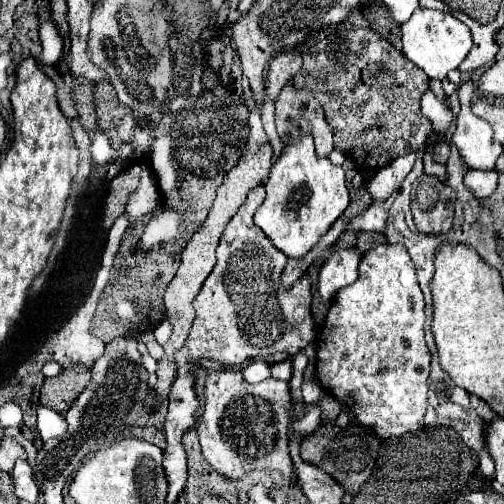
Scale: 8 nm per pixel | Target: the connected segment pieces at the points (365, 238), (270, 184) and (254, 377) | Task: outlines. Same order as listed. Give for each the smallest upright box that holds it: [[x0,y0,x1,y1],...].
[[355,233,379,253],[255,135,349,259],[243,361,271,383]]

